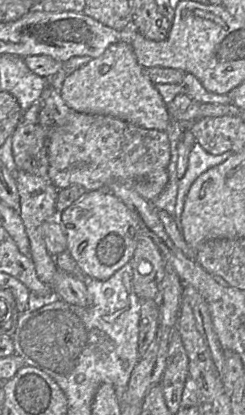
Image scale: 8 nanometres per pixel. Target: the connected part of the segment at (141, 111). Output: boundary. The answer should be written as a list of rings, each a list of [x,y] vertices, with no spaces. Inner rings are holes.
[[[126,42],[110,45],[105,52],[67,75],[60,95],[71,111],[112,116],[145,129],[166,131],[170,115],[167,104],[155,88]]]

